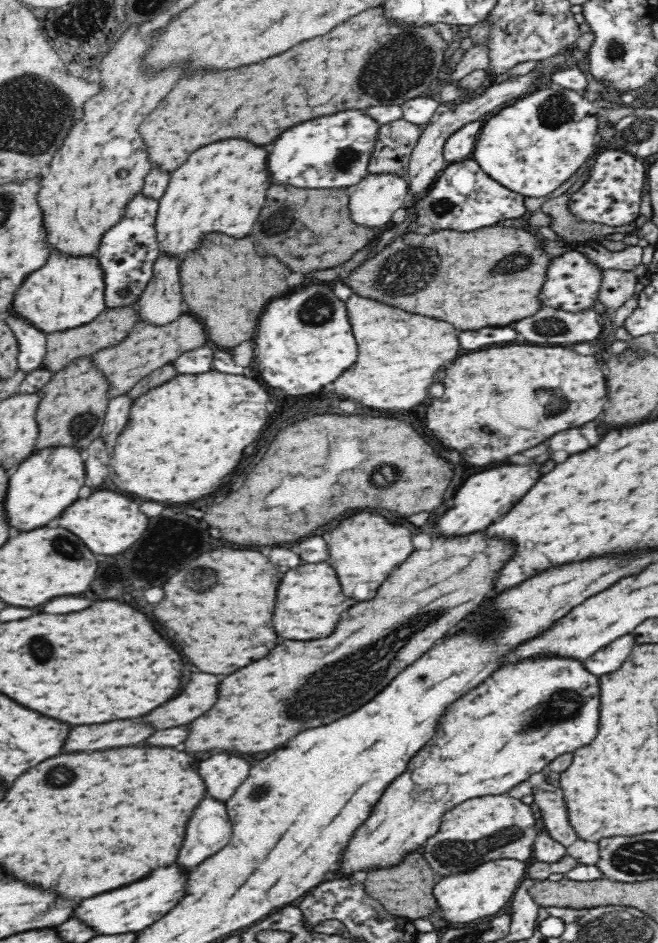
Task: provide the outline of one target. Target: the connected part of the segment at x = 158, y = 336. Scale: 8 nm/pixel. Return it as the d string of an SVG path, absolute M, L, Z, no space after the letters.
M182 314L180 320L174 320L174 324L164 324L164 326L150 324L145 320L138 322L122 342L116 346L102 348L91 357L100 372L109 380L109 396L115 398L128 393L132 386L136 386L138 380L142 380L150 372L158 370L168 362L174 362L180 354L204 344L206 344L204 326L194 316Z

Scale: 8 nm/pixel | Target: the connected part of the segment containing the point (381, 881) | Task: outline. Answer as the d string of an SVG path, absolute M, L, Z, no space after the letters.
M408 854L396 866L386 866L386 868L366 872L366 882L363 884L366 893L394 916L407 917L413 921L416 920L416 916L427 916L429 910L439 909L439 905L432 896L436 880L442 880L442 878L434 874L434 870L426 864L422 854Z

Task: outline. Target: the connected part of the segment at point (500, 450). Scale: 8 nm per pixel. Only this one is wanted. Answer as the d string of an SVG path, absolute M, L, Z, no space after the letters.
M504 346L472 352L460 356L452 366L446 368L442 384L446 394L430 404L426 414L428 430L432 430L432 434L444 446L458 450L464 460L474 466L484 466L494 460L508 458L542 444L558 432L592 422L603 412L606 407L604 404L609 402L606 378L598 368L596 358L582 356L564 346Z

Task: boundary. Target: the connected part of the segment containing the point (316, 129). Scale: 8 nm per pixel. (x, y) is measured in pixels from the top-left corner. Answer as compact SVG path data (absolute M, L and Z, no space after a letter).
M350 109L308 120L286 130L270 148L268 148L268 170L272 172L274 184L291 184L300 188L346 188L358 184L368 173L368 165L374 150L377 134L382 124L370 117L366 111Z

